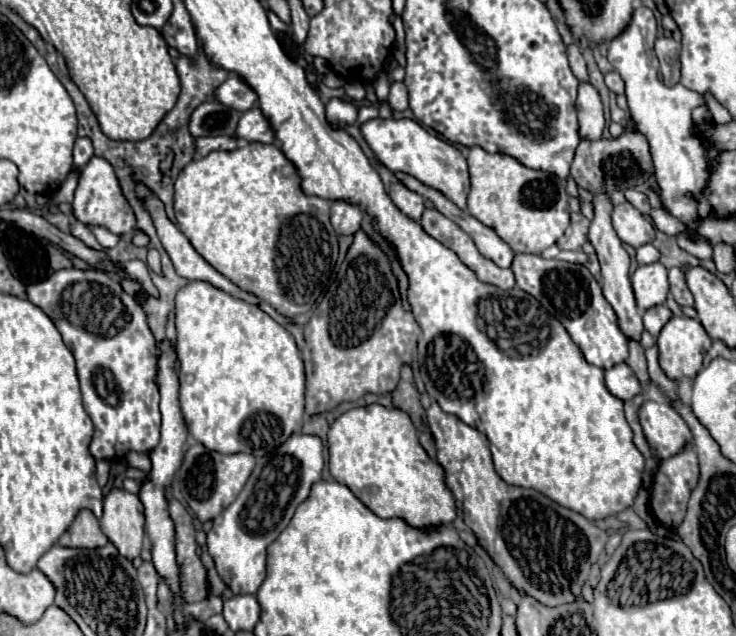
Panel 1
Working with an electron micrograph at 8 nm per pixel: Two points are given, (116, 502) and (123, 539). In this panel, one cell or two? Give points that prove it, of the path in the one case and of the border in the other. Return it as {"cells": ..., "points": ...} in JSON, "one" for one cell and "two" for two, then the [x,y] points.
{"cells":"one","points":[[123,505]]}

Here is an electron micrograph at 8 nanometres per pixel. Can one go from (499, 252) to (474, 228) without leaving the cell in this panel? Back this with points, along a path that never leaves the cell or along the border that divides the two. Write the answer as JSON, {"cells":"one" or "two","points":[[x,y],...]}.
{"cells":"one","points":[[484,239]]}

